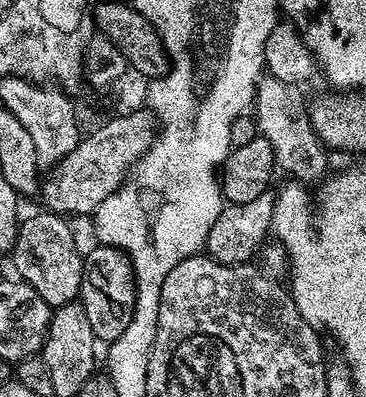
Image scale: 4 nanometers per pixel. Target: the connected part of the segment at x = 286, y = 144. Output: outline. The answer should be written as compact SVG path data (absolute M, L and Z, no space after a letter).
M267 76L256 85L253 117L258 133L273 148L276 167L284 170L291 178L300 178L303 182L318 183L328 173L328 151L315 135L314 128L306 117L299 115L299 106L291 95L292 87L286 82Z

